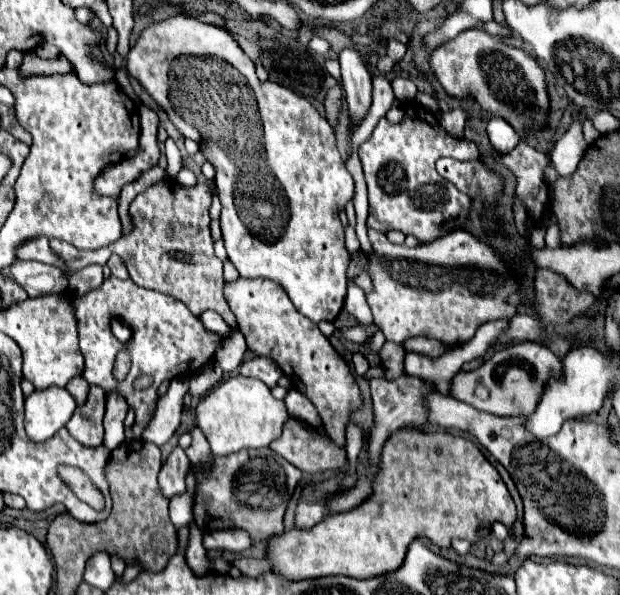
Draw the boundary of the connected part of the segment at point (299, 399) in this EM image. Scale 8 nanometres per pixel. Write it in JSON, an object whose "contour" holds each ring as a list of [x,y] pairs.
{"contour":[[[289,390],[289,394],[285,396],[285,404],[287,404],[287,410],[289,410],[291,418],[299,416],[299,418],[307,420],[313,428],[321,426],[321,418],[319,418],[315,406],[313,406],[301,392],[297,392],[297,390]]]}

